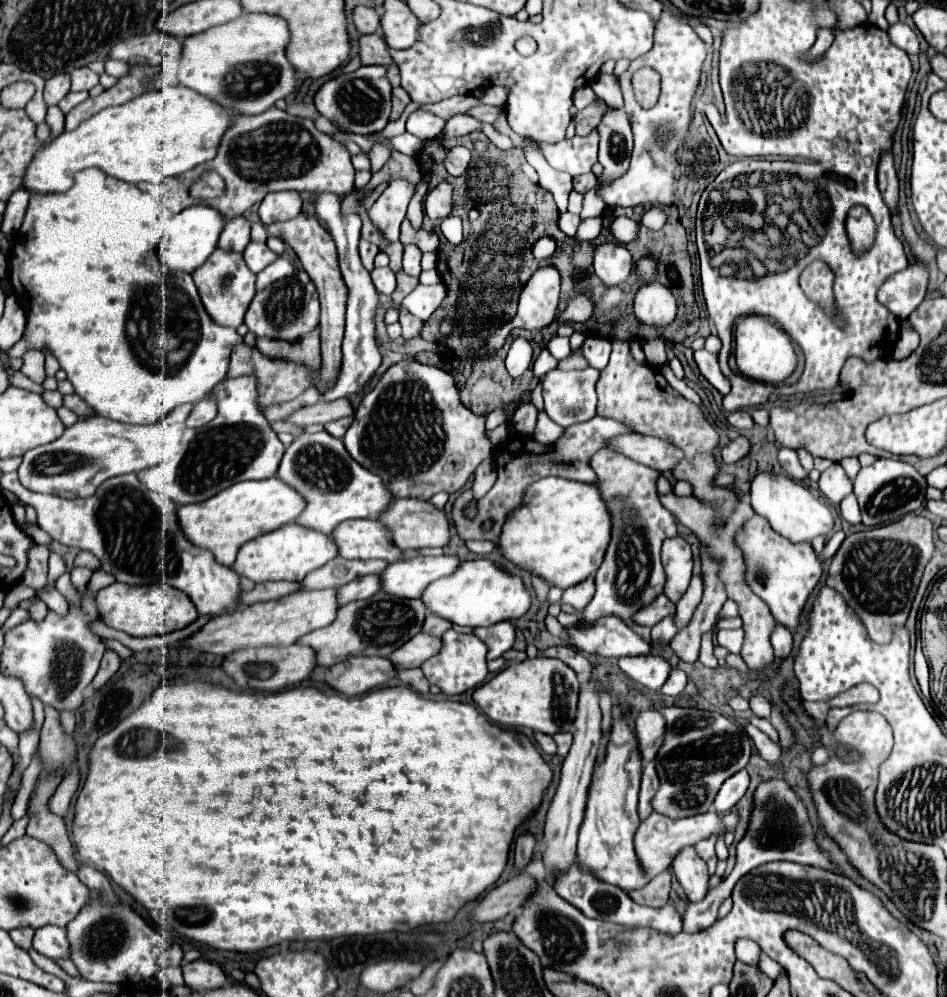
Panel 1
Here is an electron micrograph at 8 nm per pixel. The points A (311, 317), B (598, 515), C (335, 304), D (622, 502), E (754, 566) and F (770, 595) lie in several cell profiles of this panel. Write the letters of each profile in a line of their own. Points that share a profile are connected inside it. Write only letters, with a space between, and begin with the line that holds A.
A
B
C
D
E F

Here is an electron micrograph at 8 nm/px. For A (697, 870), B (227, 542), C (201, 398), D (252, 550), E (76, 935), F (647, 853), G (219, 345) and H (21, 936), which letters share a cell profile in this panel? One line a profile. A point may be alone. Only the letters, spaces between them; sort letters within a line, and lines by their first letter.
A
B
C G
D
E
F
H

